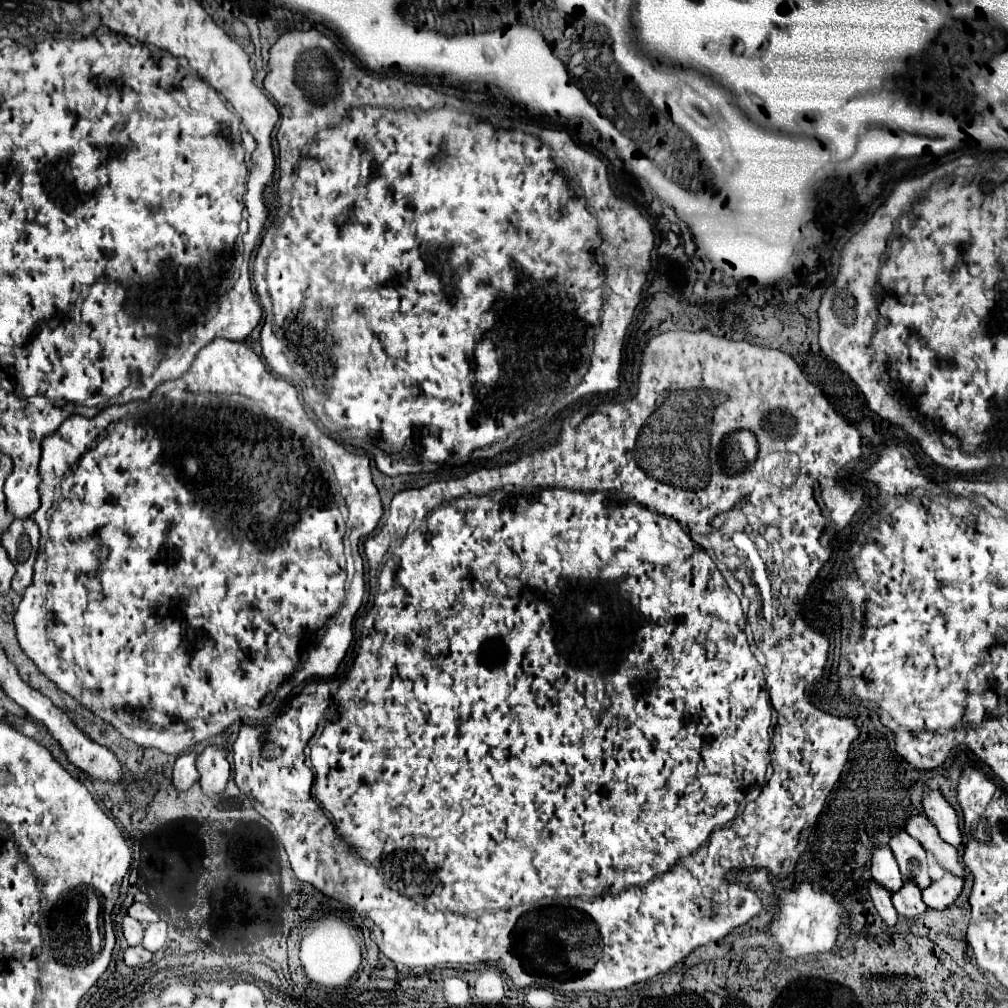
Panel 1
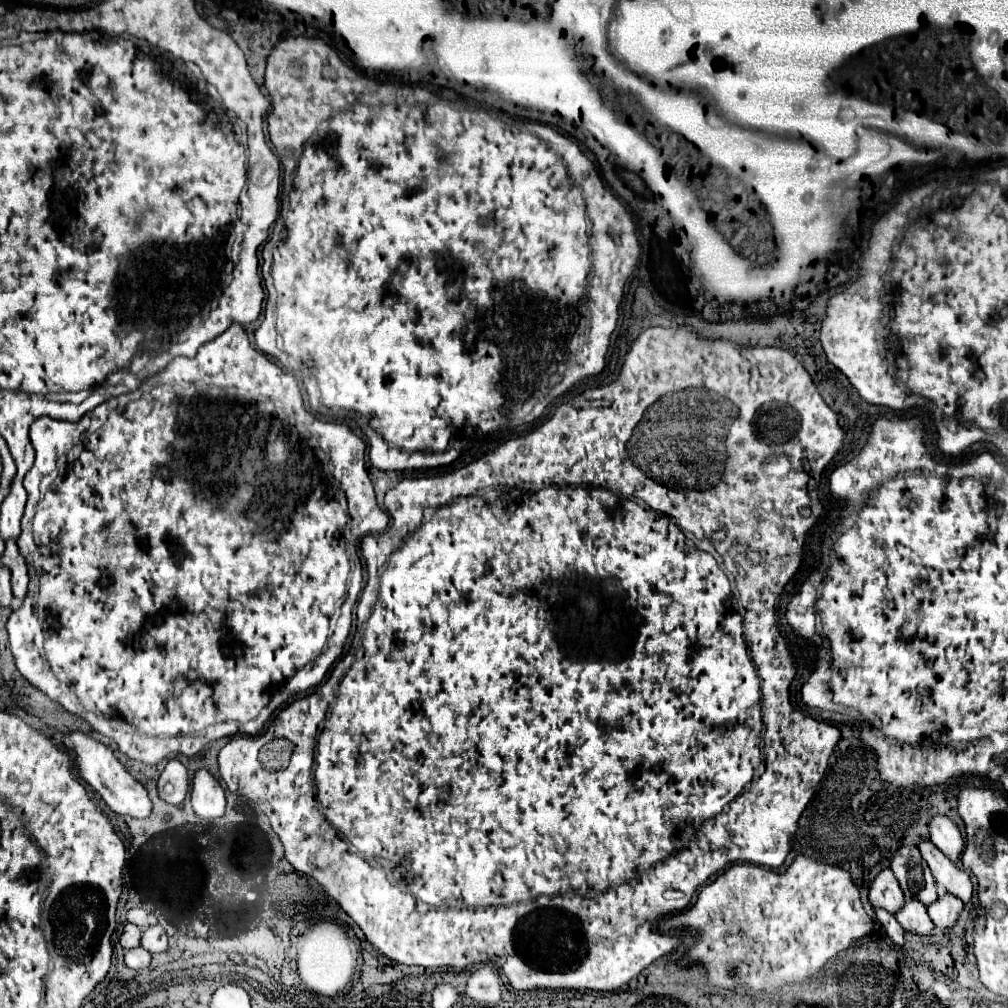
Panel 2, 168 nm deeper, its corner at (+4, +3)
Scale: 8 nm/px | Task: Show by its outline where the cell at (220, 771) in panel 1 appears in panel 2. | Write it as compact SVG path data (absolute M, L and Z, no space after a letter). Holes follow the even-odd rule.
M198 770L194 774L192 808L204 820L214 820L224 814L226 808L224 790L208 770Z

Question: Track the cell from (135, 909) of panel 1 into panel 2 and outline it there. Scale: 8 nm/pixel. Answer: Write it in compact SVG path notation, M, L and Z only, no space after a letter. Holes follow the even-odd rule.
M132 908L132 910L128 910L128 922L136 924L136 926L140 926L140 928L144 930L144 928L156 924L158 920L156 920L156 916L148 914L148 912L142 910L142 908Z

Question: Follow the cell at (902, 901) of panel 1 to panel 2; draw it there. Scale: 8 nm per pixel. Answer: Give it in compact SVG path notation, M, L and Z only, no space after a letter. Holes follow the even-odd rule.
M908 900L904 904L904 908L900 910L900 914L896 914L896 920L900 922L900 926L912 934L912 936L918 936L918 938L928 938L932 936L934 932L934 924L926 912L926 906L922 906L920 902L916 900Z

